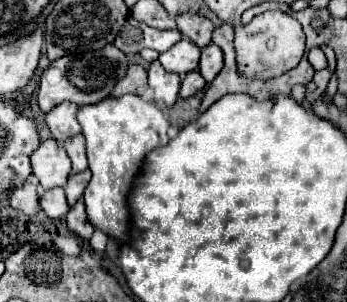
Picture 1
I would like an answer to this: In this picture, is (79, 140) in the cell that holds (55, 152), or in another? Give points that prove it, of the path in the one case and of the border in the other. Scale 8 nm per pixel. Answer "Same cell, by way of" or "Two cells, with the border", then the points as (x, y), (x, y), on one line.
Two cells, with the border (64, 142), (65, 151), (69, 156), (70, 162), (72, 163), (72, 172)

